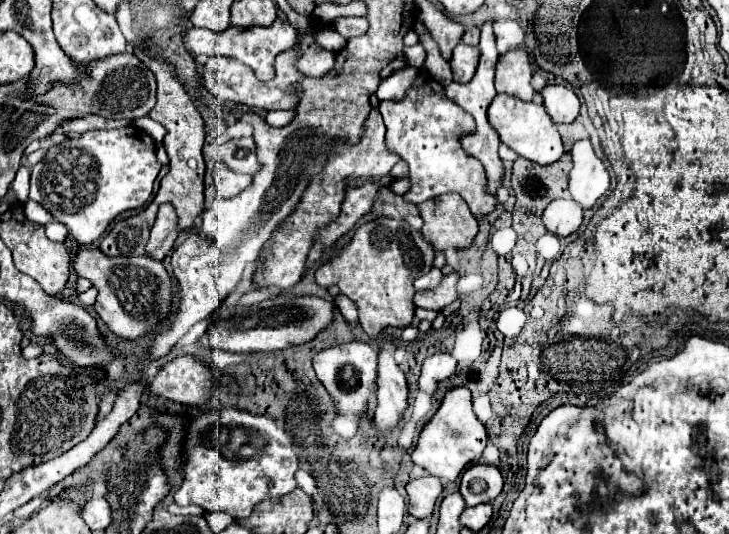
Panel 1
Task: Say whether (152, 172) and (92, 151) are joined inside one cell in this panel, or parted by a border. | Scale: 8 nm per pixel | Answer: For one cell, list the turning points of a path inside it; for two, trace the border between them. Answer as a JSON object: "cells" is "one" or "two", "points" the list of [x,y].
{"cells":"one","points":[[127,185],[94,150]]}

